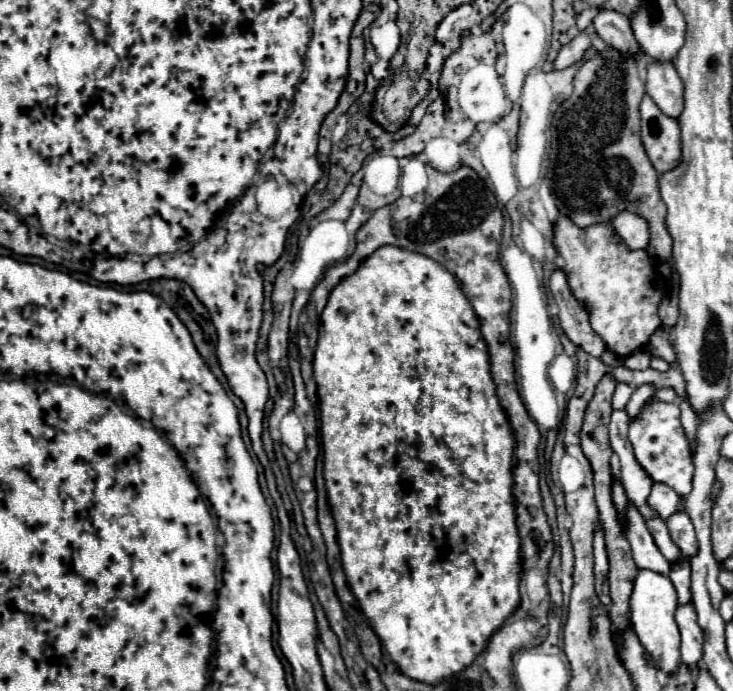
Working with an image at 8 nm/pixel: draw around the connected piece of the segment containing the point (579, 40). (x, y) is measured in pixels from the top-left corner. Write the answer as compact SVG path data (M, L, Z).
M590 25L590 27L588 27L584 33L580 33L574 41L570 41L568 45L564 45L564 47L560 49L556 61L554 61L554 69L566 69L566 67L574 65L576 61L580 61L580 59L584 57L584 51L590 47L590 37L588 37L588 33L592 33L592 31L594 31L594 29L592 29L592 25Z

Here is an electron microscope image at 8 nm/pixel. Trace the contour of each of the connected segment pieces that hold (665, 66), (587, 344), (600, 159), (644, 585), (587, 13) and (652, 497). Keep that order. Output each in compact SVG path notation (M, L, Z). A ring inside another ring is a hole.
M650 61L646 65L646 93L666 115L678 117L684 89L672 61Z
M554 271L552 277L550 277L548 287L554 295L554 301L556 301L558 309L560 309L560 313L558 313L560 327L564 329L568 339L572 343L576 343L580 349L584 349L586 353L590 353L592 357L600 357L604 353L606 345L592 331L592 327L588 323L588 313L584 311L584 307L570 293L564 271Z
M608 47L606 53L596 53L584 61L574 77L574 93L566 99L552 121L552 147L550 169L556 205L562 215L570 217L578 227L586 227L598 221L612 221L622 209L642 215L650 223L648 253L656 261L668 261L672 257L672 237L666 229L666 205L658 193L658 171L650 163L642 139L640 139L640 101L644 95L644 81L640 79L634 57L626 57L620 51Z
M640 569L634 581L634 591L630 597L630 613L632 613L632 629L638 635L642 647L658 661L658 669L666 673L674 673L680 663L680 633L674 621L674 613L678 609L678 595L668 575Z
M593 7L583 10L577 17L577 27L580 31L585 30L598 14L599 8Z
M652 485L652 493L648 495L648 505L660 519L668 519L676 513L680 509L680 501L678 493L674 493L668 485Z

